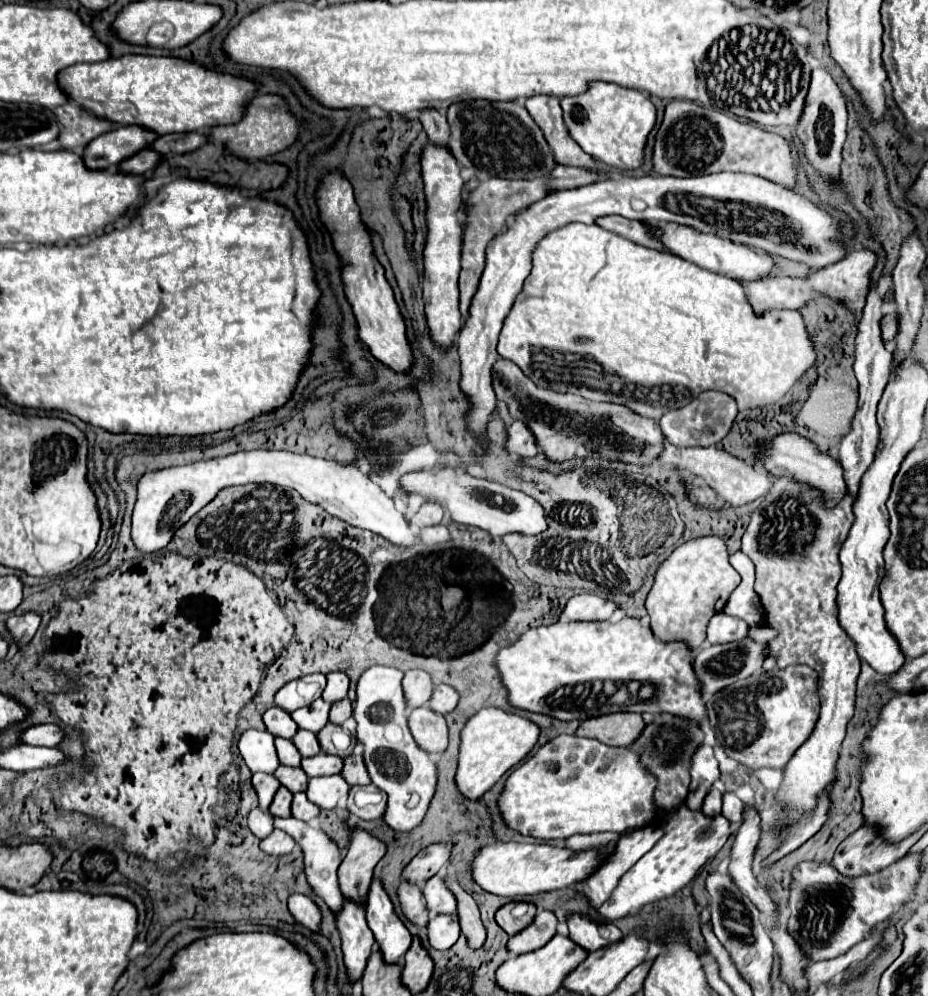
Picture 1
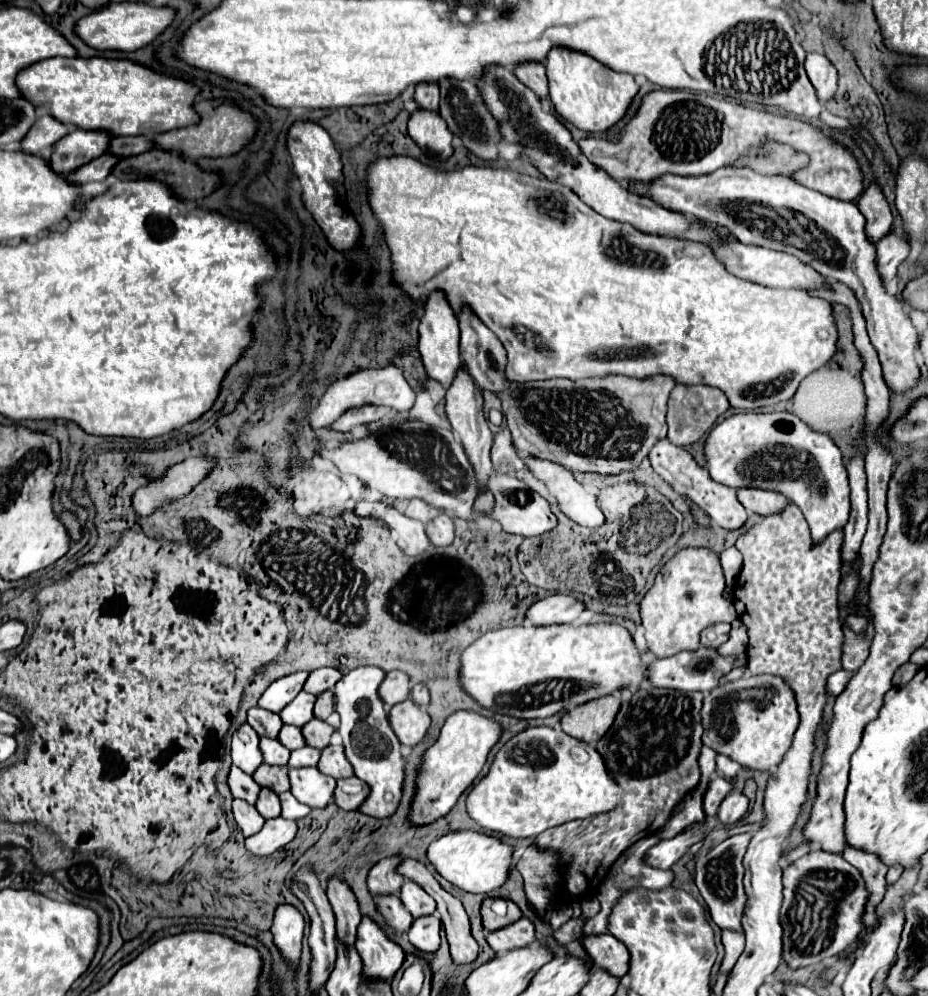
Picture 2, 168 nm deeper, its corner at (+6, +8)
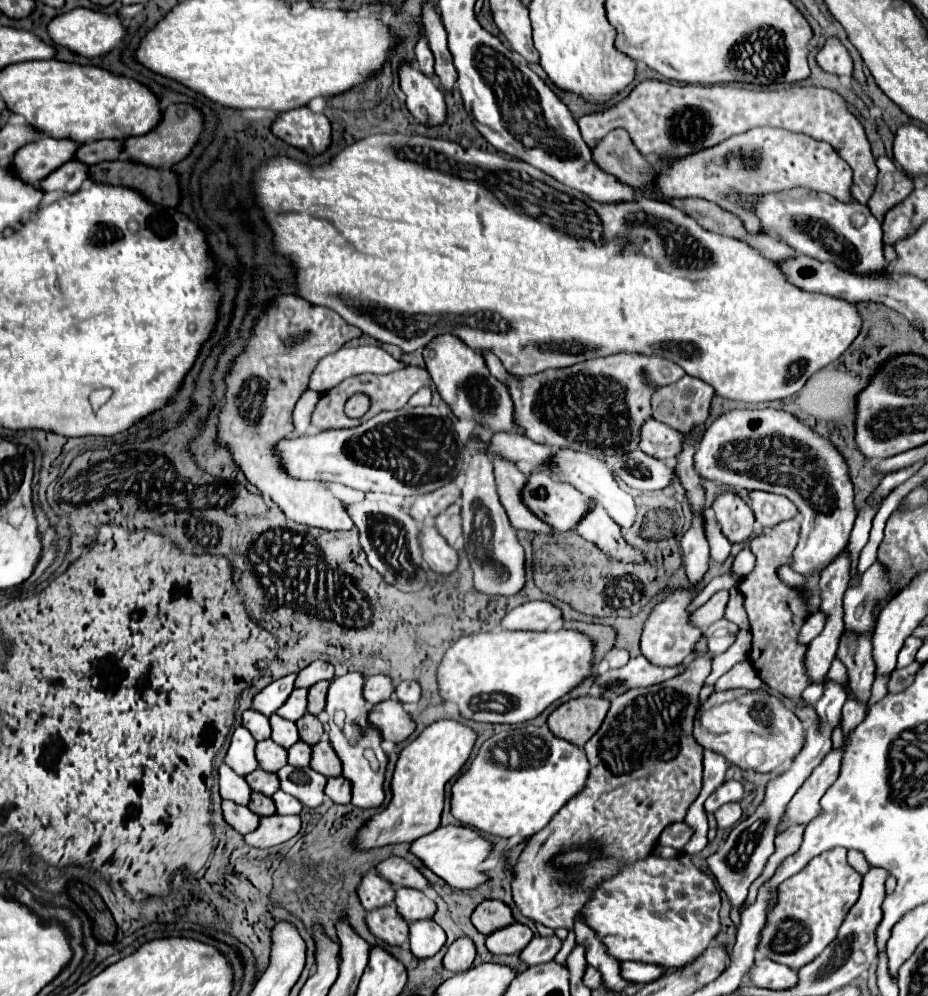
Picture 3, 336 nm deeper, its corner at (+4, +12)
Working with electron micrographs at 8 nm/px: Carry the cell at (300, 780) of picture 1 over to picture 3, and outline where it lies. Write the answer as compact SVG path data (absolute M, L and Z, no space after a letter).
M257 768L255 772L251 772L249 776L245 776L245 780L249 782L249 786L255 792L261 792L265 796L273 796L279 790L279 776L275 772L267 772L263 768Z

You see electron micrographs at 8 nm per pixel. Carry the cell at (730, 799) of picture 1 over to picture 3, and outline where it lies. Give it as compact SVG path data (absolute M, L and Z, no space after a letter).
M729 802L729 804L723 804L717 812L715 812L715 818L717 818L717 826L719 828L727 828L727 826L733 826L735 822L739 822L741 818L741 806L739 802Z

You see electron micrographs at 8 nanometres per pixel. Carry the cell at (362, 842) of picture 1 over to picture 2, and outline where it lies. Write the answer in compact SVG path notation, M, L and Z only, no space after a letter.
M329 880L327 884L327 898L335 914L335 930L337 940L343 944L353 946L357 938L357 926L361 922L359 904L351 892L351 888L341 880Z

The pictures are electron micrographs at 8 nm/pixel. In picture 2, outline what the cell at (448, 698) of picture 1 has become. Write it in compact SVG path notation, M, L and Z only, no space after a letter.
M415 684L415 686L411 688L411 700L413 700L417 706L425 708L425 706L429 704L429 690L427 690L423 684Z

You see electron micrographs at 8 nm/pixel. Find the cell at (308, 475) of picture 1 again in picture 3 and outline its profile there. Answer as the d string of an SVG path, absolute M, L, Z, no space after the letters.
M423 528L419 534L423 560L433 572L451 574L457 568L457 552L451 548L445 538L435 528Z

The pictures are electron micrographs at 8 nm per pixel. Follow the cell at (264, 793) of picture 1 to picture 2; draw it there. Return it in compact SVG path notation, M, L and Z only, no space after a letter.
M231 766L229 776L227 776L227 784L229 784L229 790L235 798L241 798L249 804L257 802L257 796L259 796L261 788L253 782L253 778L249 774L241 772L237 766Z

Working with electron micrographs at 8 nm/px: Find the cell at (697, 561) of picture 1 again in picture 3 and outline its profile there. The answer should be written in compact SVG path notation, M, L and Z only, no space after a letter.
M679 586L651 610L641 634L641 652L643 656L647 656L647 660L653 660L653 664L659 666L675 666L681 664L685 656L689 656L695 650L695 644L703 634L701 628L689 620L693 612L689 612L687 606L695 600L695 596L695 590Z

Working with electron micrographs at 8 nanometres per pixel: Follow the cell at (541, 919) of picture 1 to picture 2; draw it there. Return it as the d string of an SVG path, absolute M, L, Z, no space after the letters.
M521 918L521 920L513 922L501 930L489 932L487 942L493 948L493 952L497 952L497 954L525 948L531 942L535 942L535 926L527 918Z

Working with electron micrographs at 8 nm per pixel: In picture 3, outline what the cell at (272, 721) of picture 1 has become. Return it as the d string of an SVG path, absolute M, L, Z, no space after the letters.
M255 710L243 712L243 726L249 728L249 732L253 734L255 740L267 740L271 736L269 718L263 716L261 712L255 712Z

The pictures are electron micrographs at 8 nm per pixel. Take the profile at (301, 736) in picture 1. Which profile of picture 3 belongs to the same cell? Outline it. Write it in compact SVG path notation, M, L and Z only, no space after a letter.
M273 714L271 716L271 740L277 742L279 746L283 748L291 748L295 742L299 742L299 732L297 732L297 726L295 722L289 722L289 720L283 720L281 716Z

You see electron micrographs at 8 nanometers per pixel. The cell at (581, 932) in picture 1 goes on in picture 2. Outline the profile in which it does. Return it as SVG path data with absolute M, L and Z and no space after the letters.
M587 936L583 938L583 946L595 960L595 966L607 970L611 976L623 978L629 972L627 948L615 936Z

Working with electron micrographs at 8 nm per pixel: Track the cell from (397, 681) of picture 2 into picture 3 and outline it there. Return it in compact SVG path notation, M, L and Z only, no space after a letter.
M379 674L379 676L369 676L367 678L367 684L363 688L363 696L365 700L373 706L373 704L379 704L383 700L389 700L395 692L395 684L389 676L385 674Z

